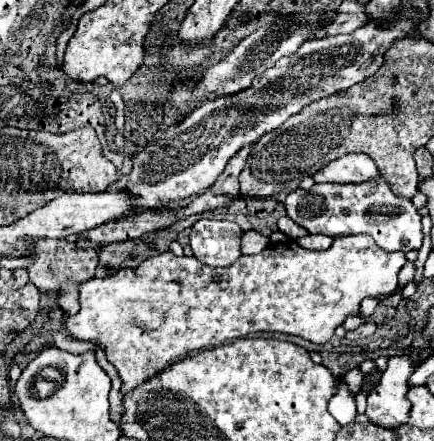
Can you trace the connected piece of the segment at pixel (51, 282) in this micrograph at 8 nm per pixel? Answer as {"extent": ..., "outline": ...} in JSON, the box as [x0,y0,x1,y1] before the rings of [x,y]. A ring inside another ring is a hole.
{"extent":[29,239,99,315],"outline":[[[41,239],[37,241],[31,257],[35,257],[33,267],[29,269],[29,273],[33,275],[33,285],[39,291],[55,291],[59,295],[59,307],[69,315],[77,313],[79,285],[93,279],[99,263],[97,249],[77,249],[75,243],[67,243],[65,239]]]}

